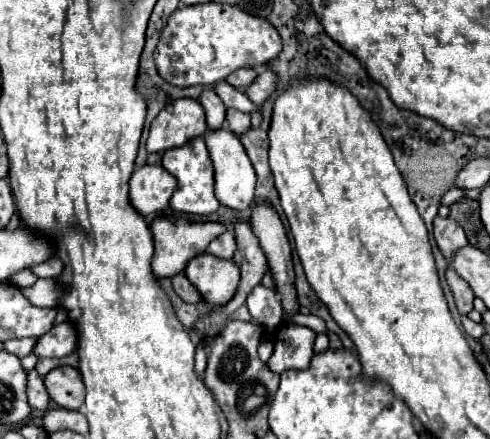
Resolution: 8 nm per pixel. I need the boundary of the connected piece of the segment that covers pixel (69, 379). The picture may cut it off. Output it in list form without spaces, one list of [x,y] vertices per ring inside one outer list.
[[[56,367],[44,377],[50,399],[64,409],[80,409],[84,403],[84,383],[76,369]]]

